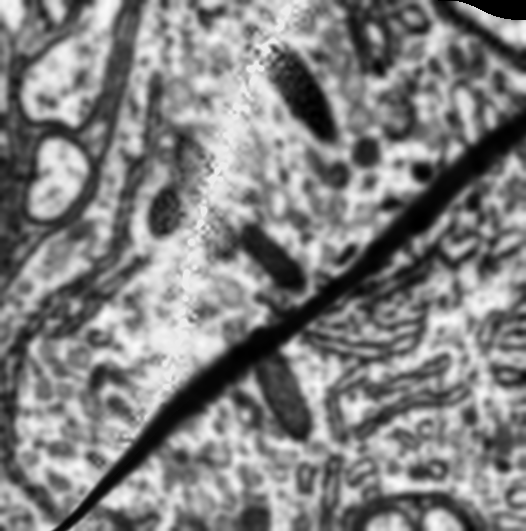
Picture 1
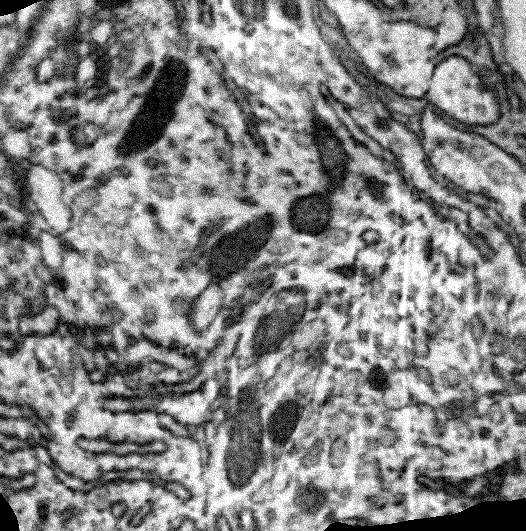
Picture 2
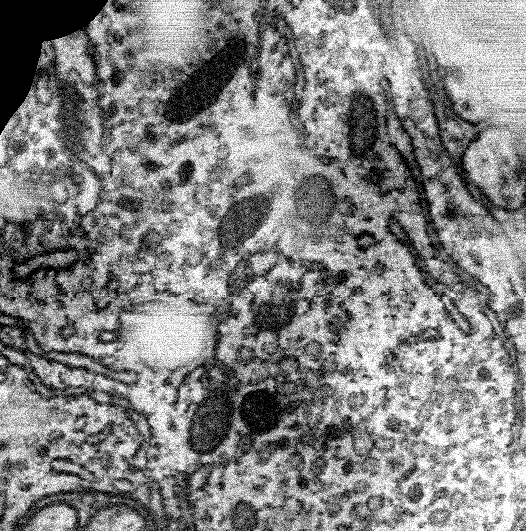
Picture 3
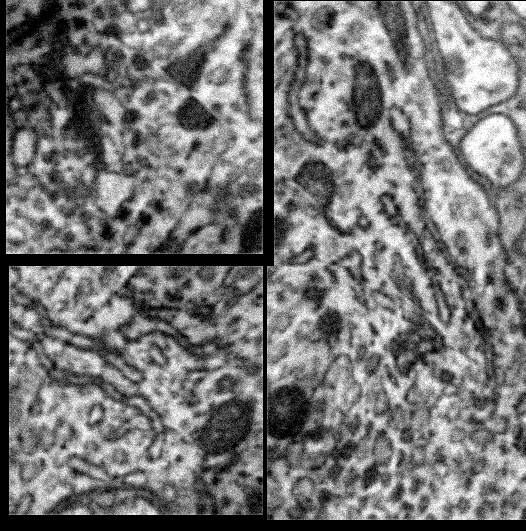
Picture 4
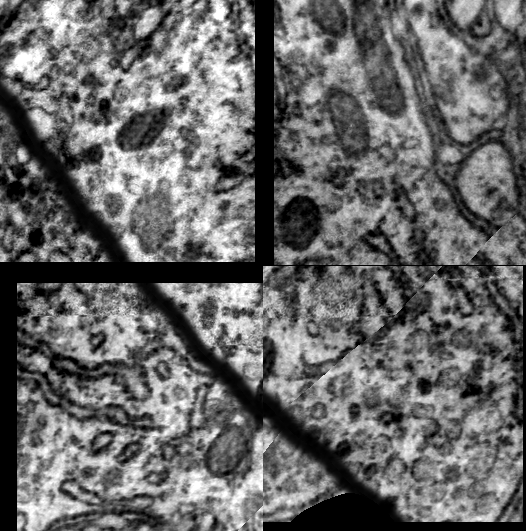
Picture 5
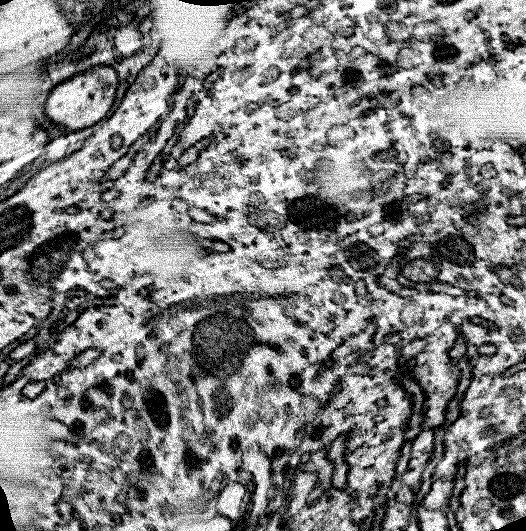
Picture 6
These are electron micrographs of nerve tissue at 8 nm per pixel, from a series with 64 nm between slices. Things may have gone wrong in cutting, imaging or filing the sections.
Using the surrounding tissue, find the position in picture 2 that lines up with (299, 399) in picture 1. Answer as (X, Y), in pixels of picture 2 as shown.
(232, 437)

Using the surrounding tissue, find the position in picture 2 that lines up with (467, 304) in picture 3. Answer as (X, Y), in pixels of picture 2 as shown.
(481, 221)

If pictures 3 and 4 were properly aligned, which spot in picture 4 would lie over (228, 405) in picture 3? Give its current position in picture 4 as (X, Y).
(253, 402)

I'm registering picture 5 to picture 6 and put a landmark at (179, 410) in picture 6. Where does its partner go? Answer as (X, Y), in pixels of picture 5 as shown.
(127, 154)

